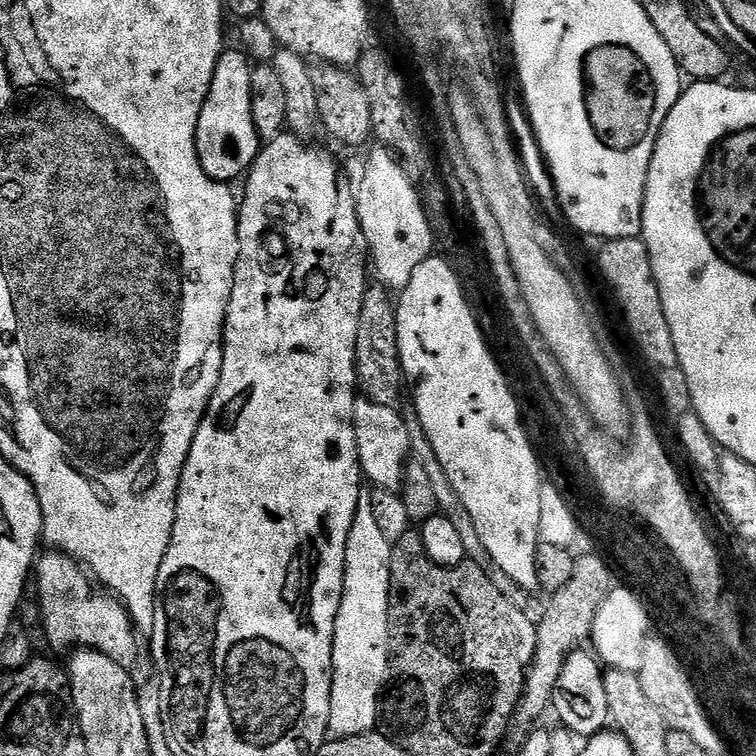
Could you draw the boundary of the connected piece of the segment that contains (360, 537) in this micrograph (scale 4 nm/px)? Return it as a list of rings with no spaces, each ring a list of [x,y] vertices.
[[[361,503],[346,546],[344,593],[334,630],[332,697],[328,731],[333,737],[373,731],[382,716],[382,693],[390,680],[394,629],[389,612],[392,593],[393,541],[382,534],[371,503]]]

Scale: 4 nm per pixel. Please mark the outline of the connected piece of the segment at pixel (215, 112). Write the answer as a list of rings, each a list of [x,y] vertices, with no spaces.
[[[225,50],[220,53],[220,61],[216,63],[216,73],[200,115],[196,139],[200,164],[212,180],[233,182],[240,175],[241,179],[262,151],[260,129],[252,114],[253,71],[253,65],[243,51]]]

